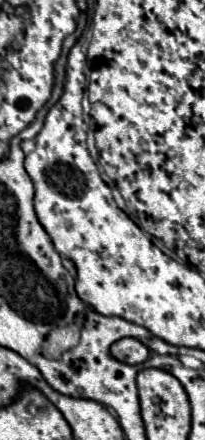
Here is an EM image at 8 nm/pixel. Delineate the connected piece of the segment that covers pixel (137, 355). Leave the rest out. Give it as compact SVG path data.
M121 338L111 346L111 354L125 364L143 364L149 356L149 350L137 338Z

